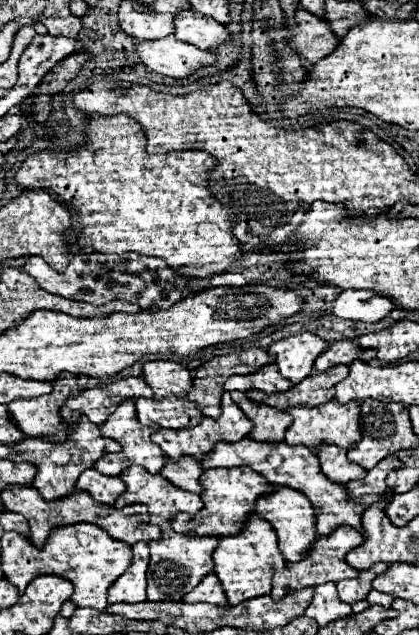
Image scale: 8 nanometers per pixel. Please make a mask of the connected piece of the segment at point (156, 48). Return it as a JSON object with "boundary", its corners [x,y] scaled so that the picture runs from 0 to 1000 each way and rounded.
{"boundary":[[[415,55],[372,65],[329,65],[320,80],[353,109],[415,124],[434,124],[477,106],[511,102],[516,96],[501,80],[434,68]]]}

